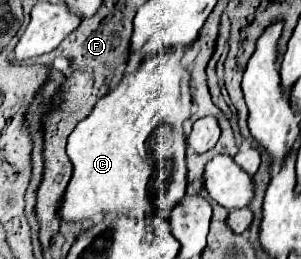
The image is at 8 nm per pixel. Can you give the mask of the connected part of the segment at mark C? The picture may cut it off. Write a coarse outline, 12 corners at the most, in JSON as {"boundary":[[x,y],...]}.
{"boundary":[[184,49],[68,137],[56,215],[146,219],[186,195]]}

